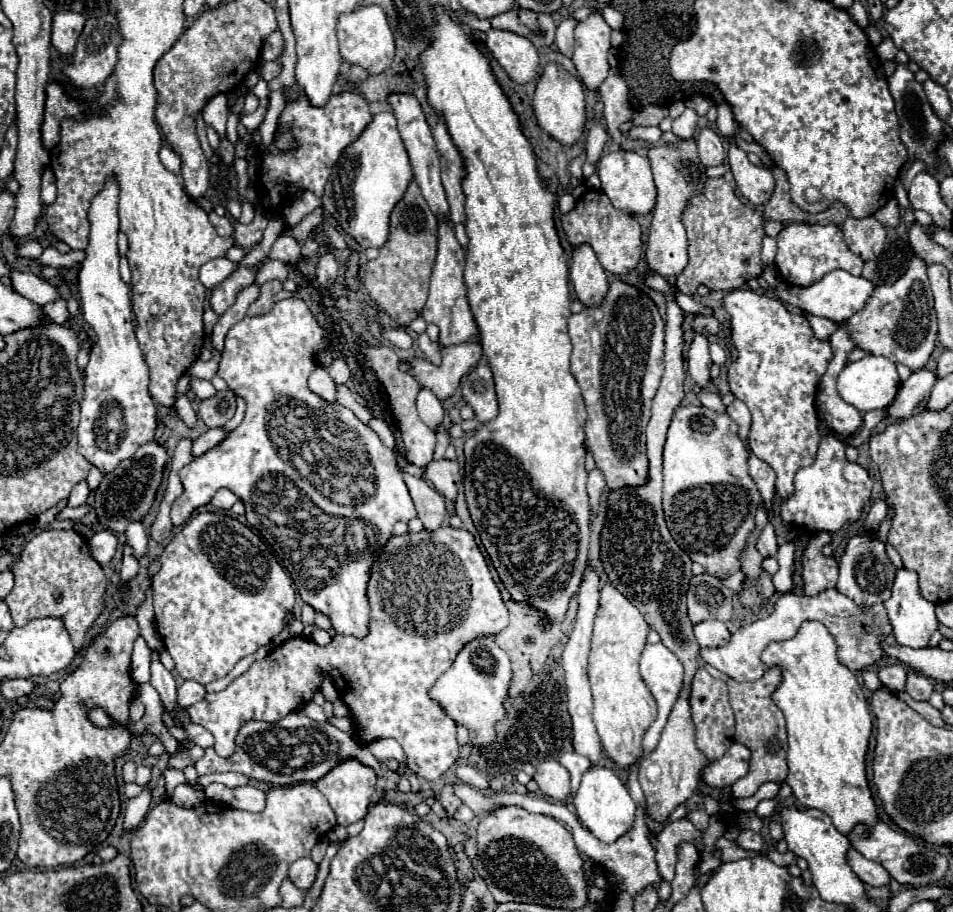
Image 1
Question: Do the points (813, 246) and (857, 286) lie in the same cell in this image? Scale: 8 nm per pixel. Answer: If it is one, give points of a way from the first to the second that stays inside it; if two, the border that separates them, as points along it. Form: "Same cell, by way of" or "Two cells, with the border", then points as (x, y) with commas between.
Two cells, with the border (782, 282), (792, 286), (807, 288), (812, 286), (812, 284), (816, 284), (816, 282), (820, 282), (832, 270), (844, 269), (854, 276), (861, 275)

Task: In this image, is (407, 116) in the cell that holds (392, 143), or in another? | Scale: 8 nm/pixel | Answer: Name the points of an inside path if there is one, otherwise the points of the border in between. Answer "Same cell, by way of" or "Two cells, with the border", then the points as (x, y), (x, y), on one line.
Two cells, with the border (391, 110), (393, 111), (394, 116), (396, 117), (397, 129), (400, 133), (400, 136), (402, 137), (402, 140), (404, 141), (412, 165), (413, 181)

